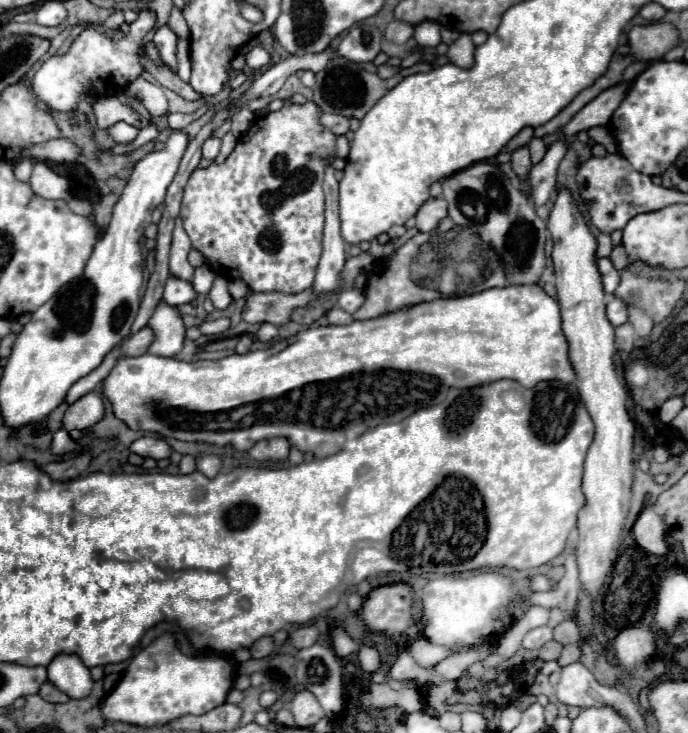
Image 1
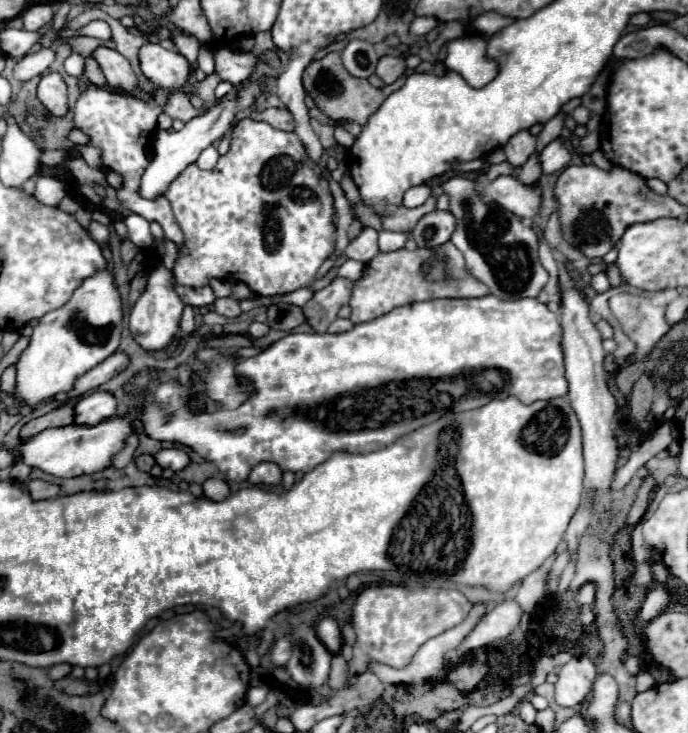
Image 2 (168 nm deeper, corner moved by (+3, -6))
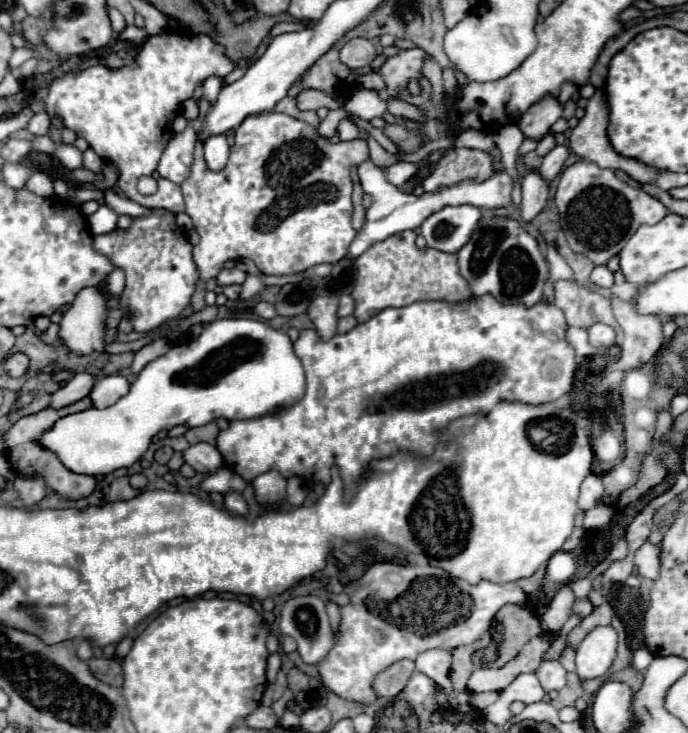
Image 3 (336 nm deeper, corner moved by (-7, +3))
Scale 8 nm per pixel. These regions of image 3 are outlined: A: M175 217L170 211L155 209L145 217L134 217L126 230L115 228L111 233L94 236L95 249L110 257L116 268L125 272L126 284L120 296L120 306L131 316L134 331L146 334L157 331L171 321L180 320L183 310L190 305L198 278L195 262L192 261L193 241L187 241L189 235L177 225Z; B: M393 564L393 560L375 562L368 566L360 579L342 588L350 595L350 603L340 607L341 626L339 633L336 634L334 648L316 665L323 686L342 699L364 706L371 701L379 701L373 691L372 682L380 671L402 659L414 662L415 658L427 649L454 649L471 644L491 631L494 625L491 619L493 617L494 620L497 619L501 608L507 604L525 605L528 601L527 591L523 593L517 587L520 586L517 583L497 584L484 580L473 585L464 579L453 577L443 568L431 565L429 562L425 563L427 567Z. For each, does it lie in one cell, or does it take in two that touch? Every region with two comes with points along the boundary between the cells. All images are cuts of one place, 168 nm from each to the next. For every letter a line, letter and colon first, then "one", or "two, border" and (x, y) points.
A: one
B: one

